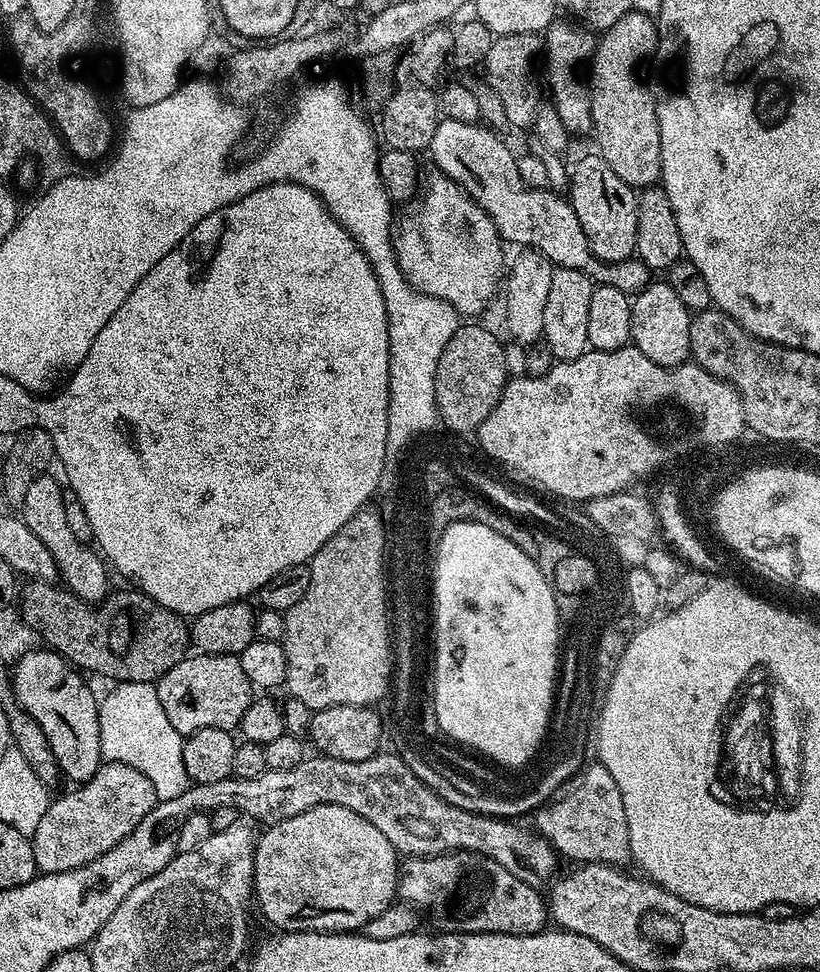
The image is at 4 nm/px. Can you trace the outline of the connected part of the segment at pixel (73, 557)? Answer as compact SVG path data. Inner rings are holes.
M52 474L34 478L34 482L30 482L30 490L26 490L26 498L22 505L22 519L34 534L38 534L38 542L42 542L42 546L46 546L50 554L54 554L54 562L68 591L76 595L77 600L81 602L99 602L110 592L109 569L99 551L79 541L74 536L73 530L70 530L63 506L63 492L61 481L59 484Z

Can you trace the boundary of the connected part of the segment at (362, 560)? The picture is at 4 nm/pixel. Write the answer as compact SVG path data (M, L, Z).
M360 515L356 520L352 520L347 528L344 528L340 535L320 552L316 557L316 562L309 565L313 575L312 588L302 601L298 601L295 606L290 606L290 610L284 613L284 638L283 645L286 650L286 692L289 697L298 702L306 702L306 706L313 710L329 708L330 706L374 706L375 699L383 692L384 681L388 677L388 652L387 641L385 639L384 626L384 603L383 592L381 591L380 580L380 549L381 535L380 524L377 524L375 516Z

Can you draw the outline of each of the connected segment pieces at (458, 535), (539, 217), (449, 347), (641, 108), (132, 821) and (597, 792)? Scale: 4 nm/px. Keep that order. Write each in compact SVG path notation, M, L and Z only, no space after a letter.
M459 520L449 524L438 536L438 542L440 545L436 548L434 575L430 580L430 596L432 600L436 599L436 652L434 648L434 665L438 668L438 679L434 691L436 723L441 733L445 737L449 736L447 737L449 741L465 749L475 750L493 765L505 764L508 768L516 768L519 764L526 762L528 764L533 759L532 744L540 737L543 716L548 712L550 646L556 645L556 612L550 611L549 588L545 585L546 572L537 564L537 561L529 560L526 554L522 554L518 546L510 542L510 538L502 538L502 534L490 530L490 526L482 526L478 522Z
M444 118L437 123L427 151L432 155L436 163L433 165L438 171L462 186L462 190L466 190L466 194L470 194L470 198L486 210L509 245L524 244L520 246L539 250L553 265L584 272L596 284L609 284L629 294L642 291L650 282L650 269L638 258L617 264L597 260L590 250L586 230L582 230L582 222L578 222L578 214L574 214L571 203L559 191L529 187L519 174L517 153L512 153L495 135L499 136L491 127L480 122Z
M464 322L461 323L459 330L450 338L450 342L446 342L446 350L442 350L442 358L438 358L438 370L434 374L434 394L436 395L436 411L438 420L441 425L445 424L449 428L448 432L452 434L471 434L479 429L482 422L486 422L486 414L490 414L490 410L494 410L494 406L498 402L498 398L502 394L502 390L508 385L510 379L506 370L506 354L504 353L505 345L500 344L500 340L488 328L483 328L482 325L476 324L480 322Z
M631 11L627 12L614 26L603 29L596 42L596 53L590 61L590 75L587 77L588 90L591 92L590 114L592 115L592 132L596 136L599 156L604 159L631 188L643 190L653 187L660 179L660 135L658 134L658 114L656 97L653 89L644 85L644 63L655 57L658 52L660 33L658 24L651 15Z
M101 763L94 778L71 790L49 803L30 837L34 862L41 873L65 872L94 862L106 850L118 846L158 802L150 778L129 764Z
M604 764L587 773L581 771L571 776L551 799L535 809L535 816L535 831L546 837L563 859L565 856L580 864L622 866L631 857L629 823L622 794Z

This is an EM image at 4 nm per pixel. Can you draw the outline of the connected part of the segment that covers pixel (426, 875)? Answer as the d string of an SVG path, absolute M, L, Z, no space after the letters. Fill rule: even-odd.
M443 852L441 856L410 856L401 863L396 883L397 897L405 904L426 914L437 924L440 932L493 932L511 936L532 936L549 927L548 901L535 884L514 878L506 866L498 866L494 858L477 852Z

